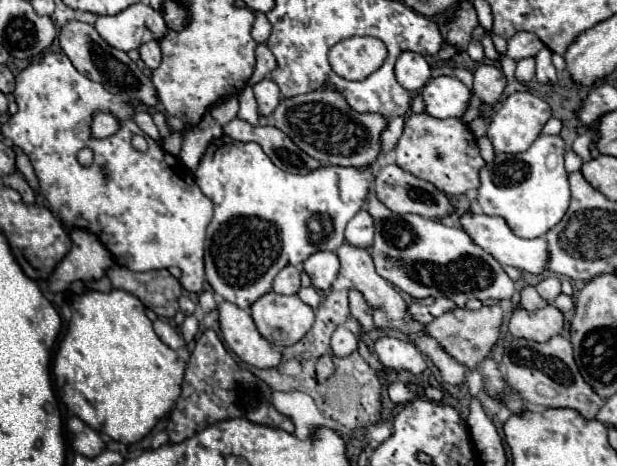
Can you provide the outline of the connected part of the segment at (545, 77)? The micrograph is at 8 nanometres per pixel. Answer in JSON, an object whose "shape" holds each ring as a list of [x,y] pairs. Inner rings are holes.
{"shape":[[[543,47],[537,53],[535,61],[537,61],[537,75],[535,75],[537,81],[543,85],[555,85],[557,83],[557,71],[551,63],[551,51],[547,47]]]}

